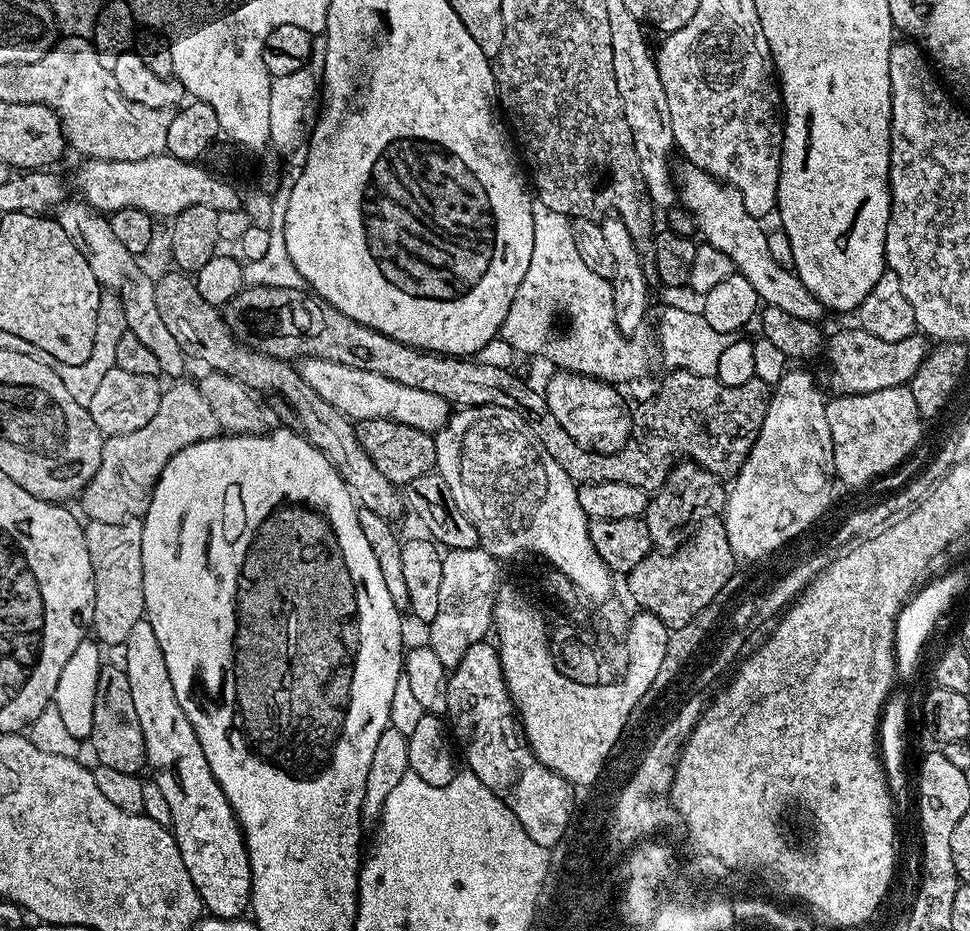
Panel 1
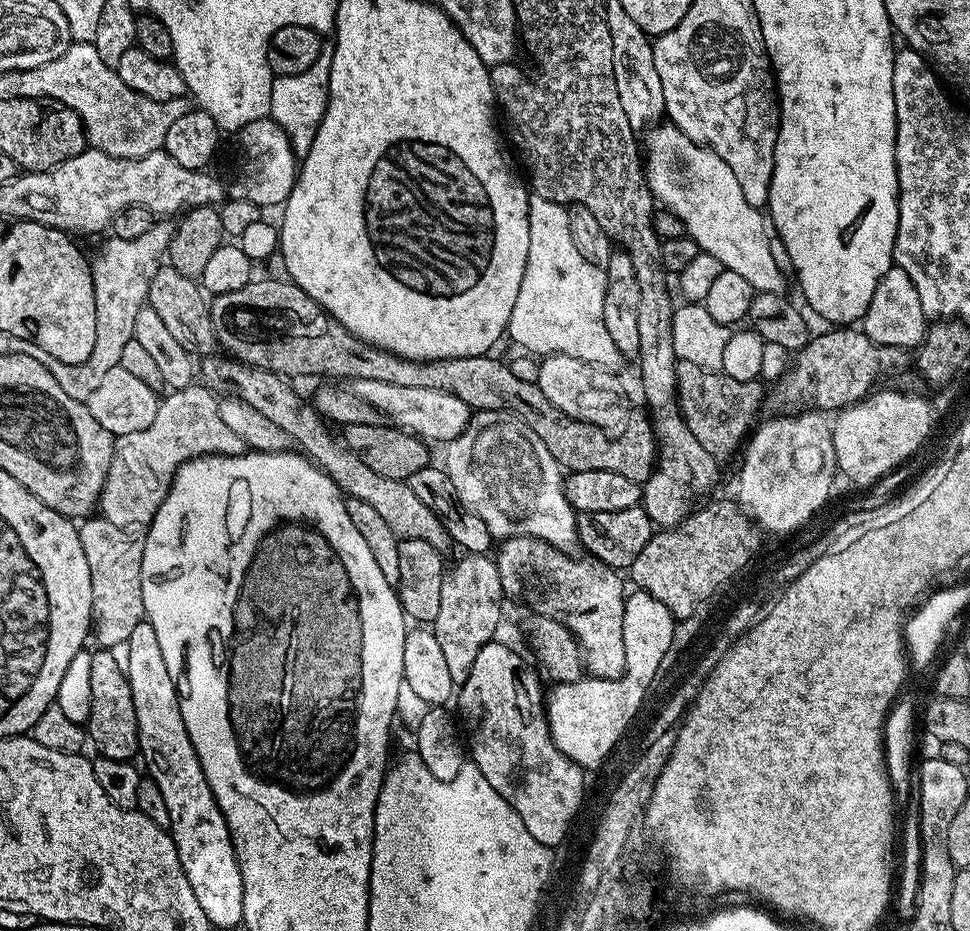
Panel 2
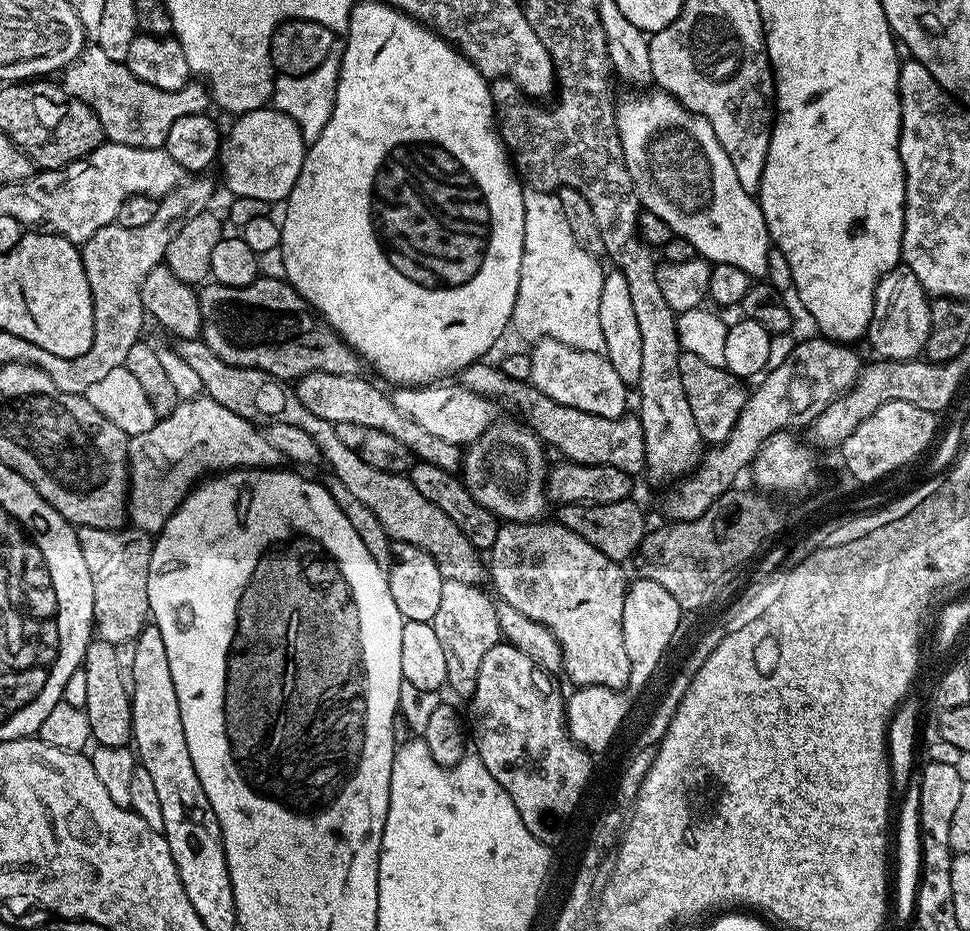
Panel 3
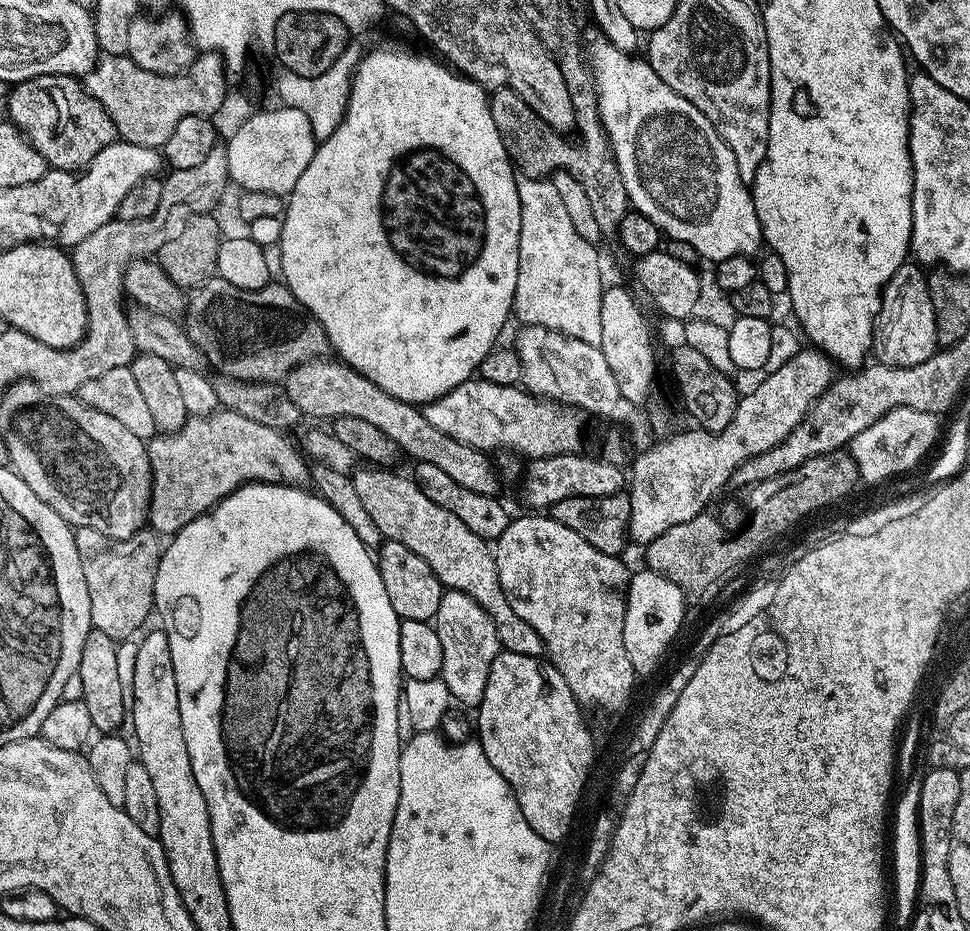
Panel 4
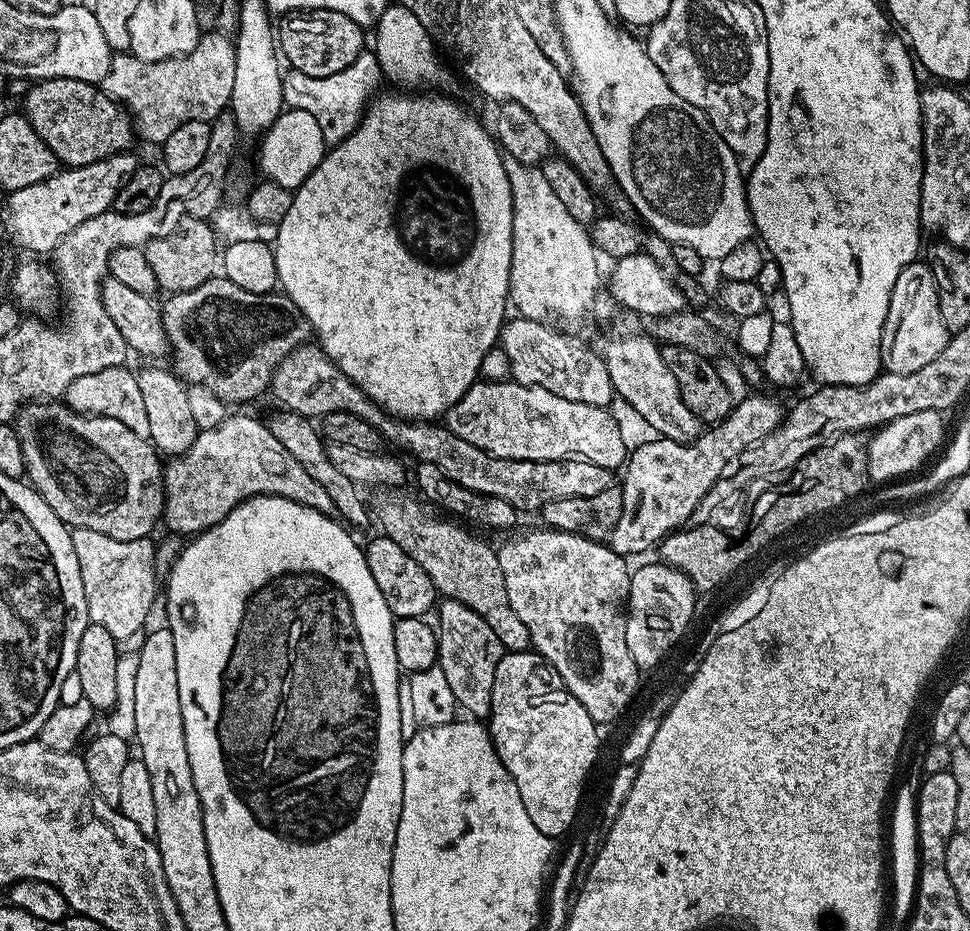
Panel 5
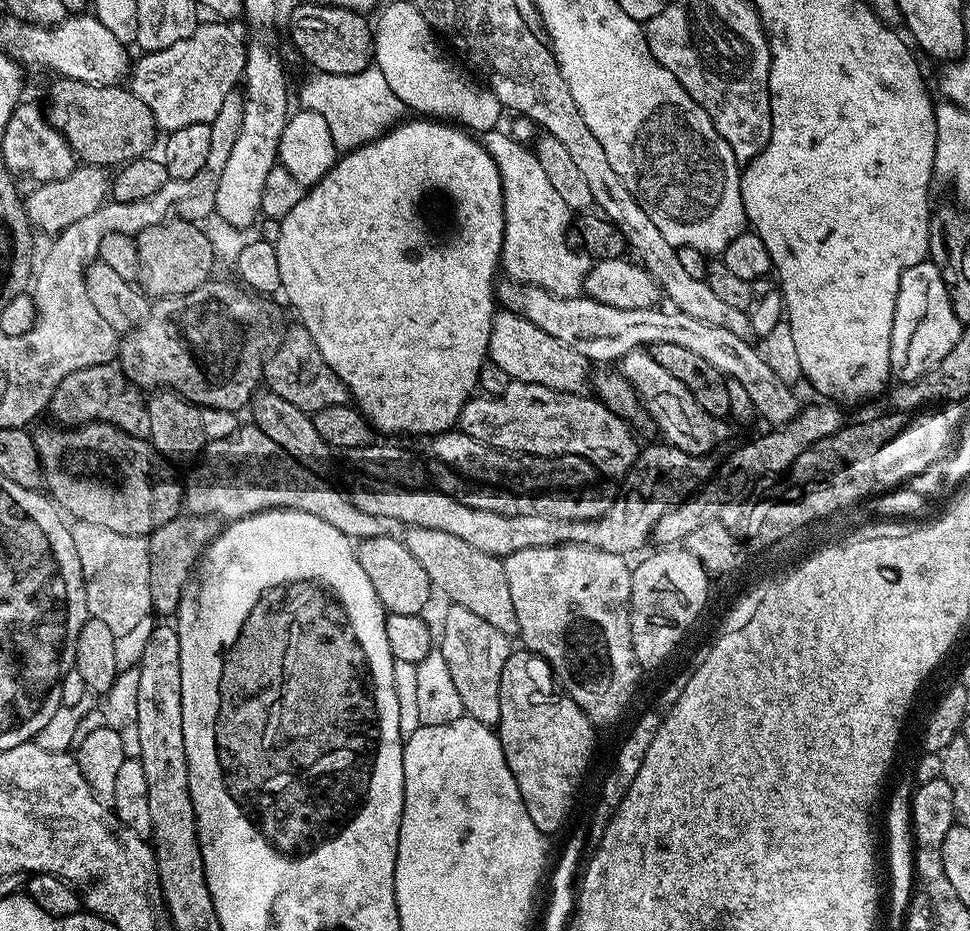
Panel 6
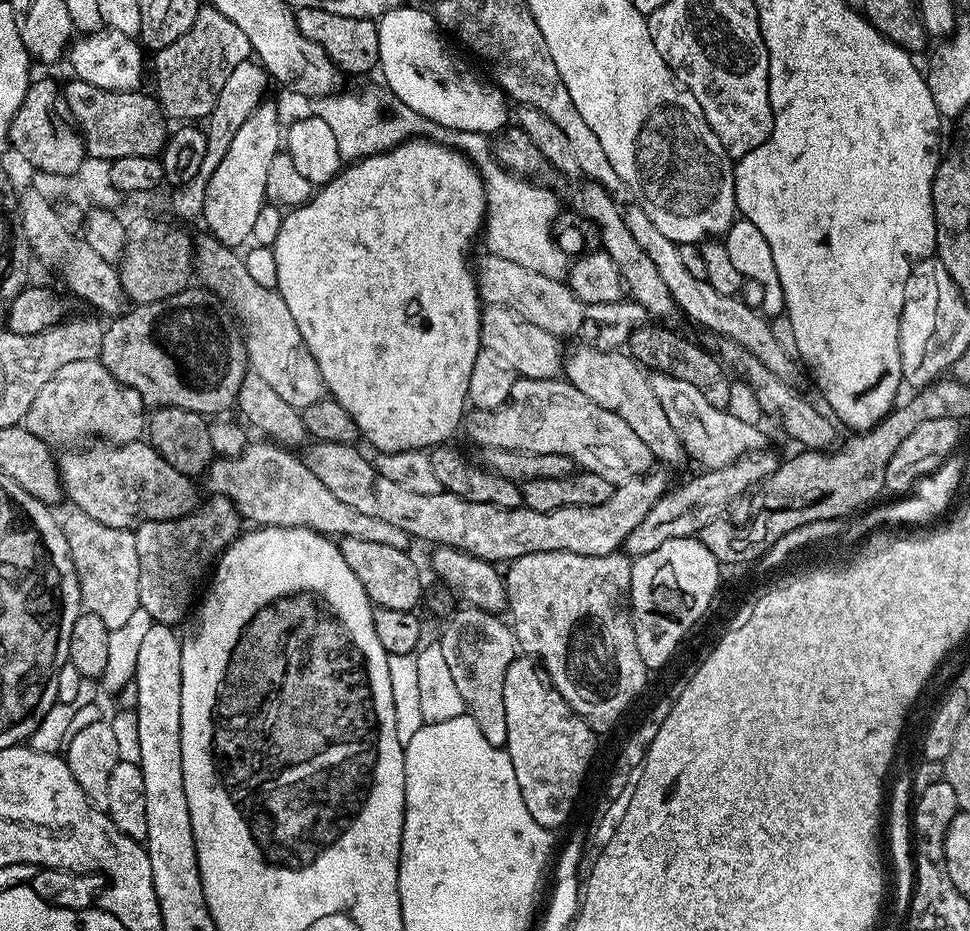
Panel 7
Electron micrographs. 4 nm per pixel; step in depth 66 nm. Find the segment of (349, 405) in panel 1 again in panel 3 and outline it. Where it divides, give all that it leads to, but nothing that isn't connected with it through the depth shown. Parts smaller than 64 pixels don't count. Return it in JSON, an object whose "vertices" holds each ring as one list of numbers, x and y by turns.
{"vertices":[[437,382,427,386,400,386,391,393,391,398,394,406,402,410,402,414,406,414,408,418,414,418,414,422,418,422,418,426,425,428,428,433,443,438,445,442,461,446,472,444,497,419,498,408,493,401,466,390,459,382]]}

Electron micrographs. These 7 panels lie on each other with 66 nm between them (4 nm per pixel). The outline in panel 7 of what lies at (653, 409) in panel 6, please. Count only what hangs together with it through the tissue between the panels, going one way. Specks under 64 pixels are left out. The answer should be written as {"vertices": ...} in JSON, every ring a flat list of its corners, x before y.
{"vertices":[[652,372,650,379,654,394,658,402,662,402,662,411,670,426,674,426,674,434,678,434,687,459,697,460,701,469,724,469,749,452,760,452,767,447,766,436,759,425,739,421,727,409,713,406,706,394,690,386,690,382,682,382,682,378,667,376,664,372]]}

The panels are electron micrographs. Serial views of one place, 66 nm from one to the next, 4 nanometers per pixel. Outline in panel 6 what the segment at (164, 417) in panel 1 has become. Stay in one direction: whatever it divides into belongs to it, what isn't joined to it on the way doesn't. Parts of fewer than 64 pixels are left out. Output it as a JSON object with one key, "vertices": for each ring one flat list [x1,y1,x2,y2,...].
{"vertices":[[254,426,237,427,232,436,213,440,204,448,196,469,183,481,183,507,193,516,215,516,224,522,253,516,267,508,289,508,292,511,314,514,322,522,330,522,353,542,383,536,385,521,374,518,362,510,347,495,328,484,298,463,278,442,266,438,262,430]]}

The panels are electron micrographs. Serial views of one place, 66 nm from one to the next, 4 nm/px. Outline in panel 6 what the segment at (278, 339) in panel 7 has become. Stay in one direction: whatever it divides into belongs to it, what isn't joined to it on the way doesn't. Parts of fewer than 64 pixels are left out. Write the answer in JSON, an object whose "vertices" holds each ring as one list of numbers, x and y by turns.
{"vertices":[[302,326,289,327,285,331,282,342,264,362,263,383,267,391,278,394,286,402,298,406,309,414,318,410,326,410,326,406,342,406,349,403,348,387,340,381,338,374,326,366,322,354,318,354,318,346,314,346,314,338]]}

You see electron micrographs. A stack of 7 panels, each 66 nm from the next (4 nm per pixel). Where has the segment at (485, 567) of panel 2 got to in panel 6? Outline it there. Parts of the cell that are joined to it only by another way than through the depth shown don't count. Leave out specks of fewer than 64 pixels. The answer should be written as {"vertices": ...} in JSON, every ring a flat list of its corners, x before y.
{"vertices":[[457,604,447,610,444,629,438,632,438,651,446,658,446,667,454,678,464,711,472,720,489,726,499,725,498,690,502,686,502,666,506,666,506,658,514,650,513,641,471,610,462,610]]}

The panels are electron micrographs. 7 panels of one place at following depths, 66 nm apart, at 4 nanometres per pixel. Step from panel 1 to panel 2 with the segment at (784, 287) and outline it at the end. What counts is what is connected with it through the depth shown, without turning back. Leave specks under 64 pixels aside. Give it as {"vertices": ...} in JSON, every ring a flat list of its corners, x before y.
{"vertices":[[671,122,657,123,647,132,648,137,642,140,646,149,644,177,655,203,674,213,682,222,687,236,700,251,714,254,721,269,746,278,753,293,783,293,786,274,780,271,770,255,770,228,765,213,746,202,746,194,742,194,734,170,730,170,730,166,726,166,726,162,722,162,711,148,686,138,686,134]]}

